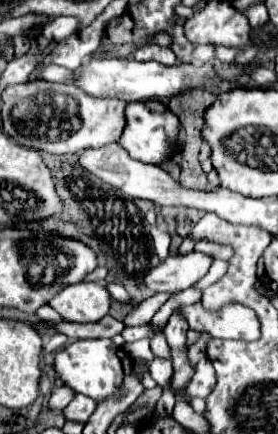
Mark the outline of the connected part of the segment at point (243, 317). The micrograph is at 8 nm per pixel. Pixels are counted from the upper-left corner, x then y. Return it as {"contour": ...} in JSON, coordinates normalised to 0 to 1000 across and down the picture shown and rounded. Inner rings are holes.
{"contour":[[[824,698],[795,719],[737,719],[723,700],[651,710],[687,760],[737,760],[773,779],[906,786],[935,776],[932,737],[899,710],[871,700]]]}

